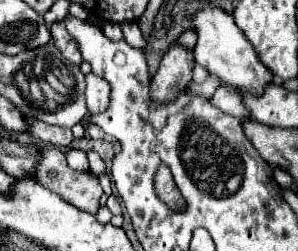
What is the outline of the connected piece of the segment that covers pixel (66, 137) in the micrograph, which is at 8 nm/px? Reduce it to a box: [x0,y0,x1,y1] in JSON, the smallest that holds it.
[30,120,74,148]

